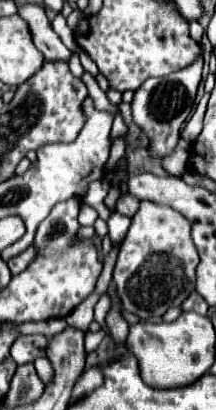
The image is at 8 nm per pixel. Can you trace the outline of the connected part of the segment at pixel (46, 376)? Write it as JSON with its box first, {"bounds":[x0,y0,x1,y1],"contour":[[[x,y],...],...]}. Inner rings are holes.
{"bounds":[34,358,54,384],"contour":[[[38,358],[34,362],[35,369],[44,384],[48,384],[54,377],[54,371],[47,358]]]}

